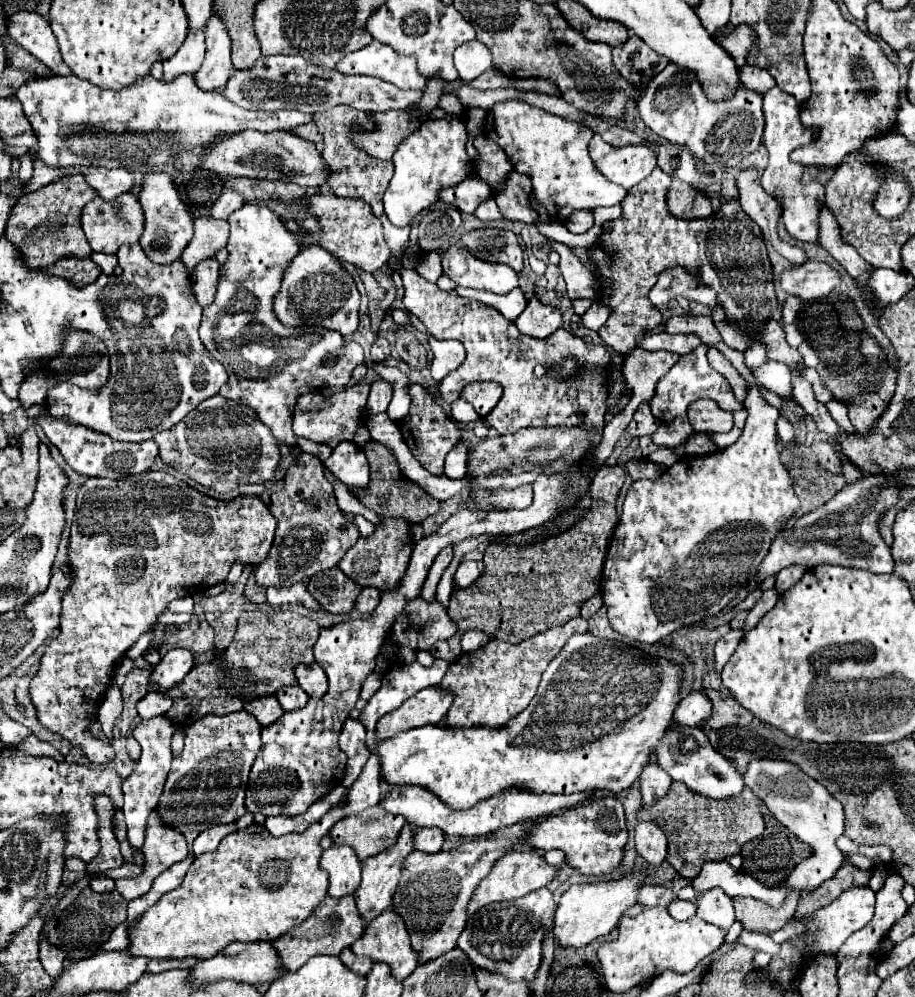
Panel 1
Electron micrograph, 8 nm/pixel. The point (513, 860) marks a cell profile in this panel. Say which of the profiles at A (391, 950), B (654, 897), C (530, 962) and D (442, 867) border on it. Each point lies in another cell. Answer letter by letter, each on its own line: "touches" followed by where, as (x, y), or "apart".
A: apart
B: apart
C: touches (509, 899)
D: touches (480, 882)

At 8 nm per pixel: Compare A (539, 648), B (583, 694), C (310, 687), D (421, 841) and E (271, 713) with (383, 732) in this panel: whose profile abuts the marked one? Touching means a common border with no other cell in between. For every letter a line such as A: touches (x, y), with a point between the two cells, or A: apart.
A: touches (450, 704)
B: touches (401, 731)
C: apart
D: apart
E: apart

